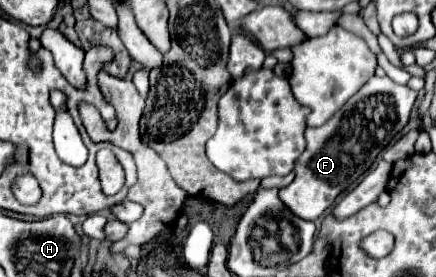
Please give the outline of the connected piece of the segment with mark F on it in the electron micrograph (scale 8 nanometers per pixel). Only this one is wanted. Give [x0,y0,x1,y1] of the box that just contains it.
[279,76,415,220]

